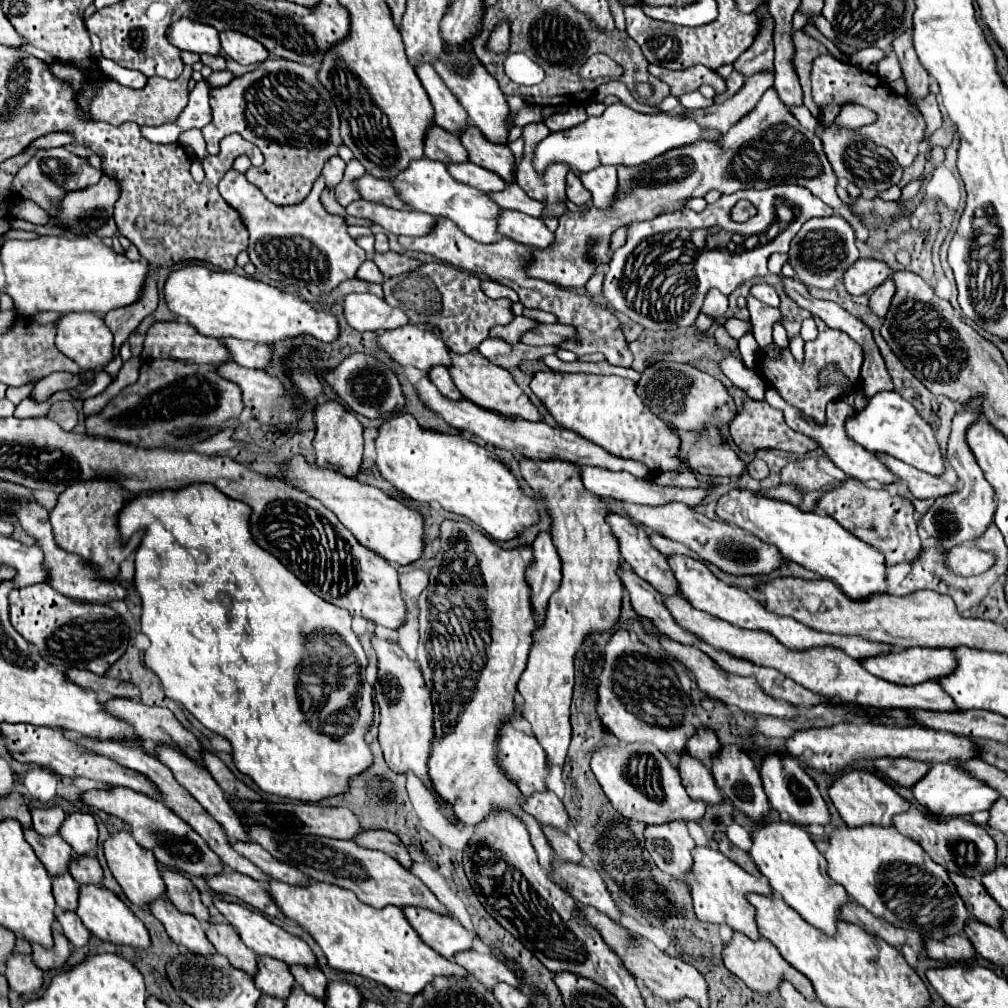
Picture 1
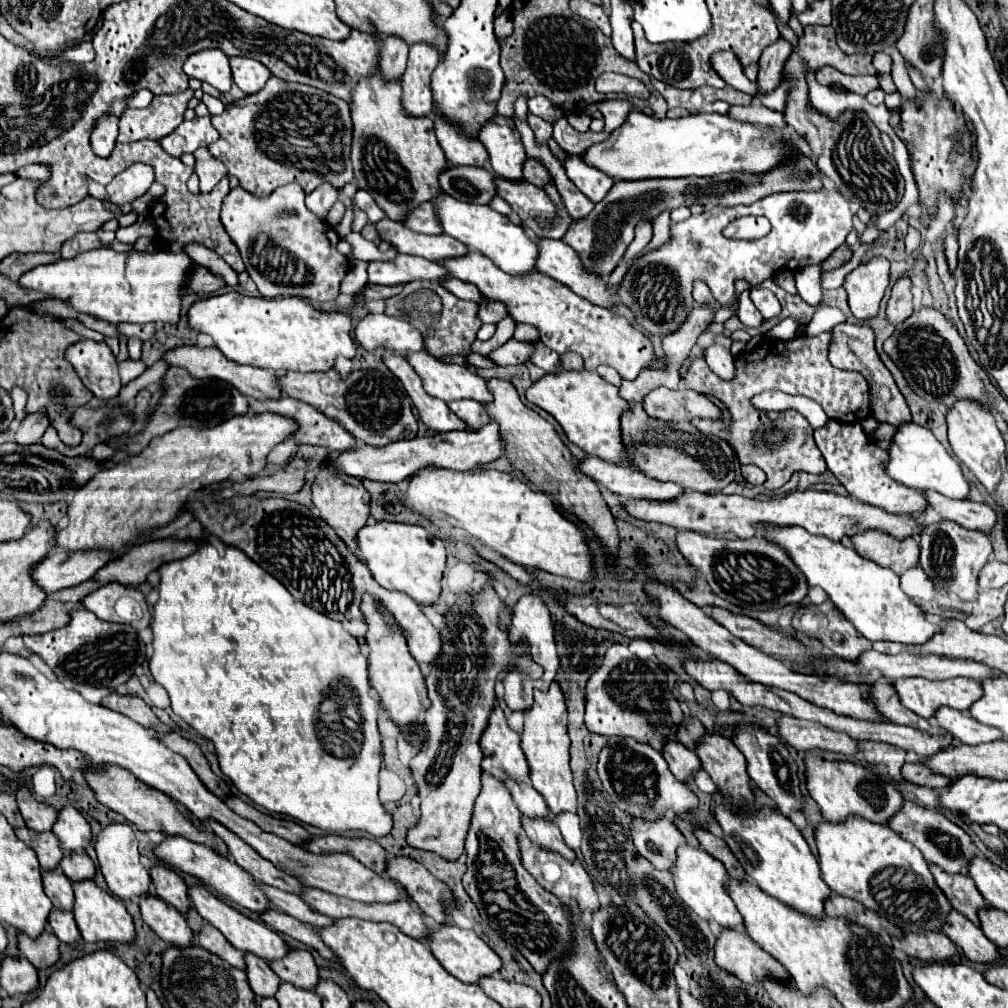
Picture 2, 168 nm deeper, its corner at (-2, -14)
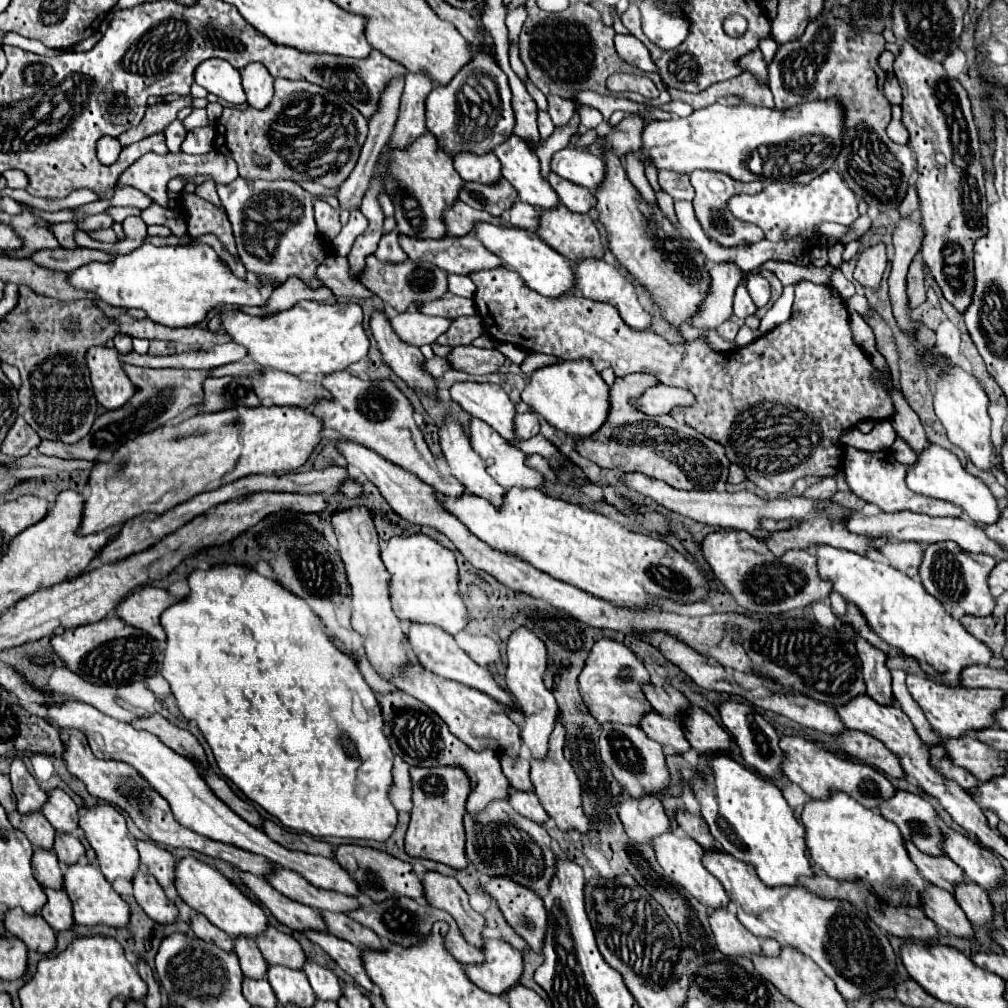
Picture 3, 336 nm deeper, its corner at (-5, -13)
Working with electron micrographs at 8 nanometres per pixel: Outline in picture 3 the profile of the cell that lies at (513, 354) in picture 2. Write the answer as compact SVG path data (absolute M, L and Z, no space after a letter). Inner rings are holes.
M457 346L447 356L455 370L463 370L469 374L491 374L497 372L507 358L497 348L477 348L477 346Z

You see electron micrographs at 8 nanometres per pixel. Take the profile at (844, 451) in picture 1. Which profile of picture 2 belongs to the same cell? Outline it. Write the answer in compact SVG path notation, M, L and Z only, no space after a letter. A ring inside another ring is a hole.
M830 421L826 427L814 431L814 439L818 449L822 451L828 469L836 475L836 479L846 487L846 491L860 499L862 503L882 507L890 513L910 513L918 515L928 507L928 501L922 491L908 489L888 477L886 473L886 461L888 455L884 449L880 449L872 439L868 439L860 427L860 423L838 423Z

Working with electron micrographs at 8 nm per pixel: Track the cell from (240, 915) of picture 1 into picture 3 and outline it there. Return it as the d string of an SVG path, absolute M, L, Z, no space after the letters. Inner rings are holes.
M191 856L183 858L177 866L177 874L175 874L175 886L179 896L199 914L203 914L207 920L211 920L217 928L221 928L223 932L227 932L231 938L239 938L239 936L251 936L257 938L259 934L263 934L267 930L267 916L263 916L265 912L261 910L259 904L251 902L237 886L233 886L223 874L219 874L215 868L211 868L205 862L199 862Z

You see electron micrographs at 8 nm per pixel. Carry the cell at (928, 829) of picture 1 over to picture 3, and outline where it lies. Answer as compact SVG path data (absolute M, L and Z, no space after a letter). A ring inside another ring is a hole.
M897 790L897 794L879 806L881 814L899 826L905 840L911 840L929 856L945 856L941 850L943 834L935 808L919 794Z

